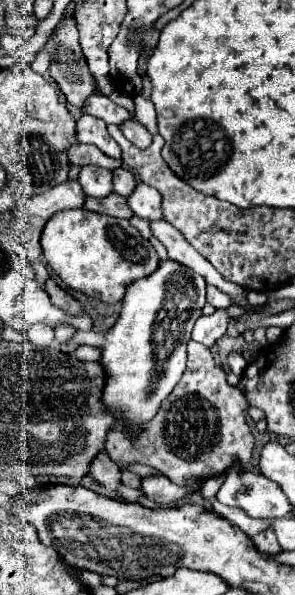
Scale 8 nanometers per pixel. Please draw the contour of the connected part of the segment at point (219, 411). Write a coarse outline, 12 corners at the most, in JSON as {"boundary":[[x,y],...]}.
{"boundary":[[191,340],[181,382],[113,462],[183,486],[249,466],[247,398]]}

